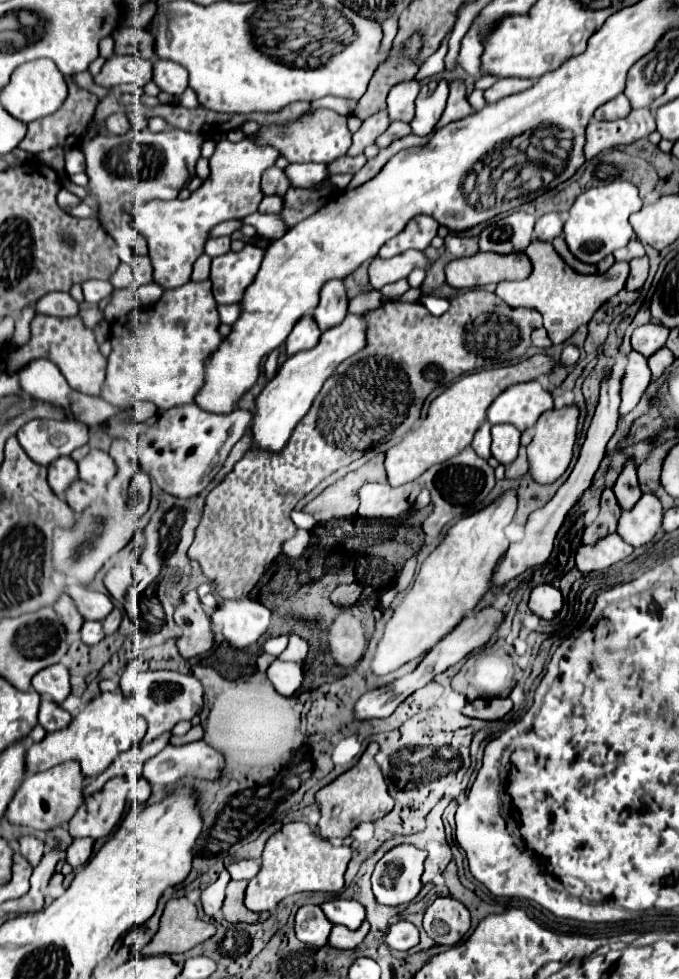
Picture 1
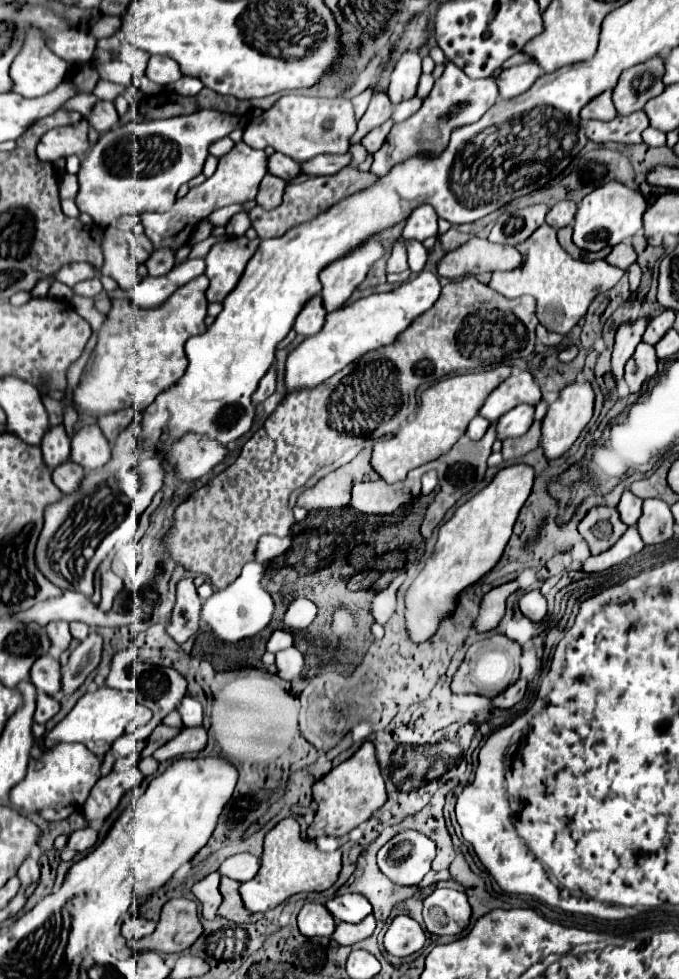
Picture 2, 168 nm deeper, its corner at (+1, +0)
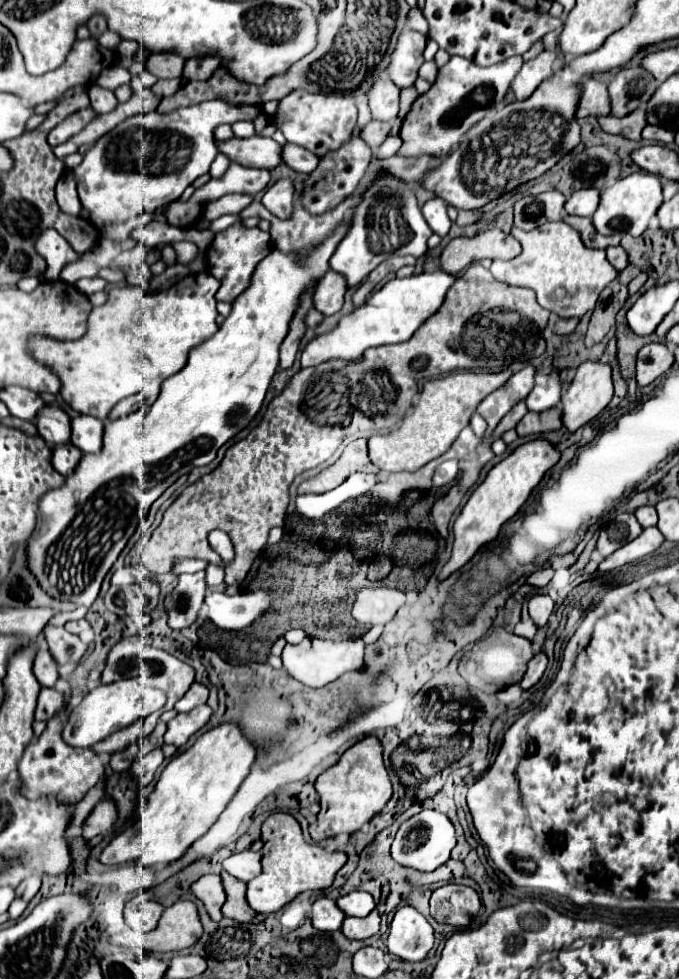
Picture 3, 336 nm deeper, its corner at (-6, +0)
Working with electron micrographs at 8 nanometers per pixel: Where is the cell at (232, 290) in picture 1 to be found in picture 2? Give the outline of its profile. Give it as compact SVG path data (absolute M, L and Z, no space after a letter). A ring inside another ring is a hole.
M247 236L229 238L225 242L217 242L211 246L205 256L205 276L209 278L207 300L223 302L225 296L237 286L247 262L255 254L259 246L259 238L249 240Z

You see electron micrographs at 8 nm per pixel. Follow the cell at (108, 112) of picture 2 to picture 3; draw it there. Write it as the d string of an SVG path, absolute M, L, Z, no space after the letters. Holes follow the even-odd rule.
M90 86L88 90L88 96L90 96L90 106L96 114L108 114L112 112L116 106L118 106L118 100L114 96L114 92L110 90L104 90L100 86Z

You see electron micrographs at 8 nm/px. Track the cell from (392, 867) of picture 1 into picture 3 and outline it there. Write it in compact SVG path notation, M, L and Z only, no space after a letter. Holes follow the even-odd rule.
M422 810L420 814L406 820L400 830L396 832L396 838L392 842L392 858L404 868L414 868L418 872L432 872L450 858L450 850L456 846L456 834L454 826L448 820L448 816L436 812L436 810Z

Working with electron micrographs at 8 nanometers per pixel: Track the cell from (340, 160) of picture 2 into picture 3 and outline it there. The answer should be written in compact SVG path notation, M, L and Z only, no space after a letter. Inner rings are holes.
M284 144L282 160L292 170L302 172L302 174L312 174L320 162L316 154L310 154L310 150L302 150L302 146L290 146L290 144Z

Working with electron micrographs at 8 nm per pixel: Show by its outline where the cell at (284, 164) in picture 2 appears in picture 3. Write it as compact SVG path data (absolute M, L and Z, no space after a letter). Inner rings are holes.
M232 138L228 142L218 142L218 148L230 160L250 168L274 170L282 164L282 146L276 144L272 138Z

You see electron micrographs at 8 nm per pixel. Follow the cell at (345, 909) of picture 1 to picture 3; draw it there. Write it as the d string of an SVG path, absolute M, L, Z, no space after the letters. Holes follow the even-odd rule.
M350 892L342 898L338 898L338 908L346 914L346 916L356 916L356 918L362 918L362 916L368 916L372 910L374 910L374 900L368 892Z

